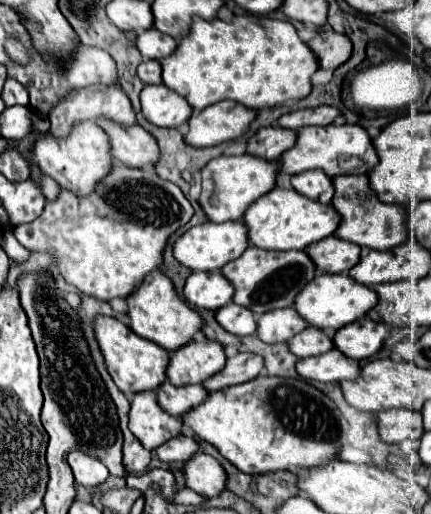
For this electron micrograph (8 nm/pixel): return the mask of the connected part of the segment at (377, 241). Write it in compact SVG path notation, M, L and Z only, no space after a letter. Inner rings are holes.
M338 175L332 179L332 183L336 189L334 199L332 199L332 207L342 217L338 229L334 231L336 237L350 241L350 243L356 243L360 247L378 249L378 251L392 249L406 239L408 219L406 219L402 207L400 205L386 205L386 203L378 201L374 191L370 189L368 175Z

